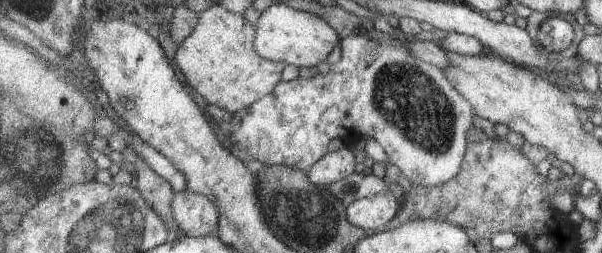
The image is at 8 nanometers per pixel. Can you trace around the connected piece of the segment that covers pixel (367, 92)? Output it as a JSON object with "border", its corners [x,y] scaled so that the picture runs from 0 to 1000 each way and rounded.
{"border":[[[581,138],[565,166],[566,225],[565,241],[548,261],[547,289],[528,289],[523,304],[513,312],[490,312],[490,320],[467,320],[457,344],[457,360],[444,383],[435,383],[430,399],[420,407],[407,431],[400,431],[387,451],[380,494],[380,530],[384,549],[395,581],[404,581],[410,593],[410,609],[425,636],[427,652],[472,652],[495,668],[497,676],[512,676],[537,613],[543,613],[543,573],[560,549],[570,549],[576,573],[585,573],[603,542],[620,542],[620,549],[635,577],[641,601],[643,628],[648,644],[659,656],[666,684],[676,700],[688,731],[703,731],[709,739],[723,739],[733,723],[749,715],[752,700],[759,696],[767,668],[771,621],[779,561],[779,526],[786,506],[786,470],[789,470],[789,435],[786,411],[779,391],[769,383],[756,336],[743,312],[743,296],[736,289],[734,269],[724,257],[716,257],[709,241],[693,233],[683,194],[676,178],[633,178],[626,162],[600,146],[598,138]]]}

